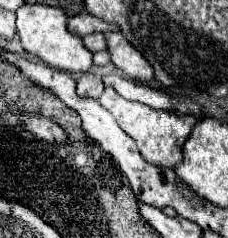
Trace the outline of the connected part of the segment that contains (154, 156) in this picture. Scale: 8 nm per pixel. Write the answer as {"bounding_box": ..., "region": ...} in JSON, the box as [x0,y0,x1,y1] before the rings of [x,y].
{"bounding_box":[99,89,197,167],"region":[[[105,89],[99,97],[99,103],[115,117],[121,129],[137,143],[145,161],[159,167],[177,167],[183,161],[183,143],[187,141],[197,117],[177,117],[177,113],[165,113],[161,109],[153,109],[149,105],[141,105],[139,101],[127,101],[115,89]]]}

